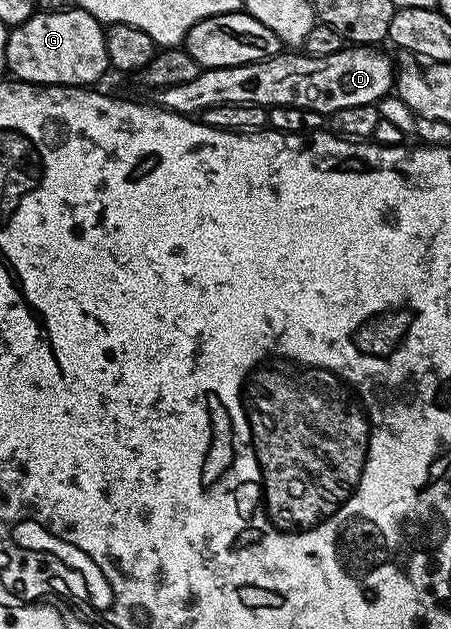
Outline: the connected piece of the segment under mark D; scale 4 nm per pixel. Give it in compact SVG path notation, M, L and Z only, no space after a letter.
M345 46L338 50L338 54L329 54L327 58L310 58L300 50L281 50L277 56L242 66L203 69L198 78L193 78L191 82L159 89L154 100L159 107L189 118L223 104L257 104L267 109L290 106L325 114L346 110L346 106L379 105L381 98L389 95L394 88L393 57L391 55L388 57L386 53L380 51L384 50L376 46Z

